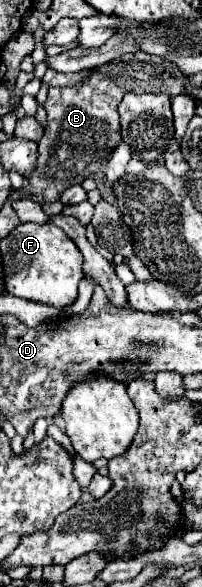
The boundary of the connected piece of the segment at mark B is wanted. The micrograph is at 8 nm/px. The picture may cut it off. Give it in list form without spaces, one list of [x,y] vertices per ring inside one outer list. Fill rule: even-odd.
[[[144,51],[138,53],[128,53],[128,57],[120,57],[120,61],[112,61],[108,65],[100,65],[96,69],[96,73],[86,79],[82,85],[76,87],[50,87],[48,91],[48,99],[44,103],[44,109],[48,113],[48,125],[44,131],[44,137],[38,143],[38,161],[36,161],[36,169],[32,175],[24,177],[24,185],[20,187],[22,191],[22,199],[28,199],[44,205],[44,203],[52,203],[60,197],[60,193],[70,187],[70,185],[80,185],[88,175],[94,175],[100,167],[106,165],[114,145],[120,143],[120,123],[118,123],[118,103],[120,97],[126,91],[134,91],[134,93],[168,93],[170,97],[176,97],[184,91],[184,83],[186,83],[186,75],[170,61],[162,59],[162,57],[154,57],[148,55]]]

